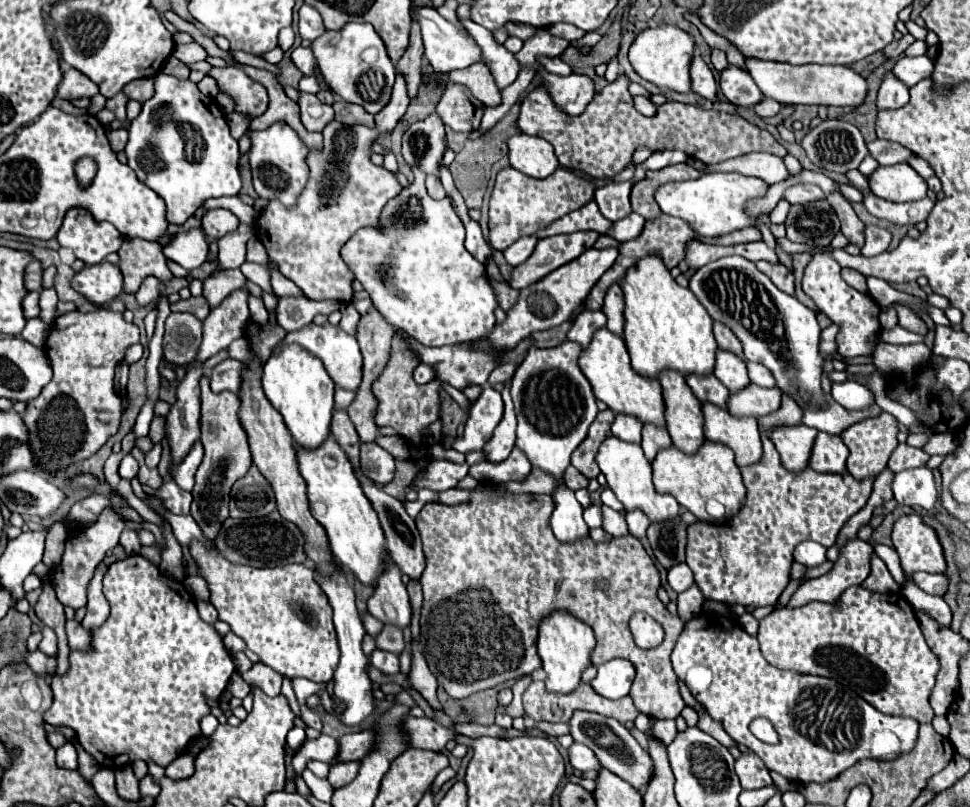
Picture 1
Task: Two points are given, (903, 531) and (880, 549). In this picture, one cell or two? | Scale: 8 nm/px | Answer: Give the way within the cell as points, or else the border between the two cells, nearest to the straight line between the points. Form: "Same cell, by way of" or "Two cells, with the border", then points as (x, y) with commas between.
Two cells, with the border (893, 546), (894, 550), (898, 552), (898, 556), (900, 557), (900, 564), (902, 566), (902, 570), (908, 577)

